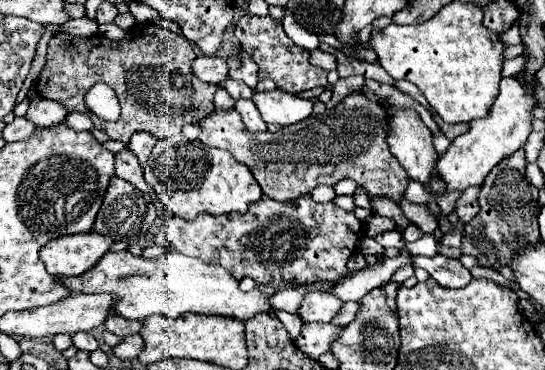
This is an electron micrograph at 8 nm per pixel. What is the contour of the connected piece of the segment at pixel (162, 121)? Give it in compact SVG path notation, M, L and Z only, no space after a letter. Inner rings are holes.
M135 24L119 42L101 34L75 36L71 40L79 48L79 52L73 56L65 52L65 40L67 34L63 36L63 32L51 38L47 64L41 70L35 88L39 96L65 104L69 112L89 114L93 126L107 132L111 140L129 144L129 138L135 132L149 132L157 140L171 138L181 132L183 124L197 124L215 110L213 94L221 86L201 82L191 70L191 64L197 58L191 42L181 36L169 34L157 24ZM169 38L171 42L175 42L175 48L171 52L161 52L159 42L165 42ZM101 80L115 90L121 102L121 116L117 122L105 122L97 118L85 104L85 94L91 90L93 84Z

